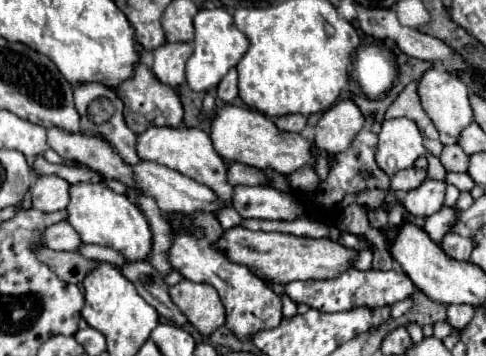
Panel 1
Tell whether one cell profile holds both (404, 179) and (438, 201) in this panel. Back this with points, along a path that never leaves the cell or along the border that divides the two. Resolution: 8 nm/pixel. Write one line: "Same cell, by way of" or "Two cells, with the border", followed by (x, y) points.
Two cells, with the border (393, 191), (409, 192), (410, 190), (415, 190), (415, 187), (420, 186), (420, 184), (424, 183), (424, 180), (427, 180), (427, 178)

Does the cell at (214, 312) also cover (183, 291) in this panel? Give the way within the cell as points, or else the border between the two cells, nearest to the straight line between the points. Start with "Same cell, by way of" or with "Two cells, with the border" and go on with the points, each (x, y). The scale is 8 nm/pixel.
Same cell, by way of (196, 305)

